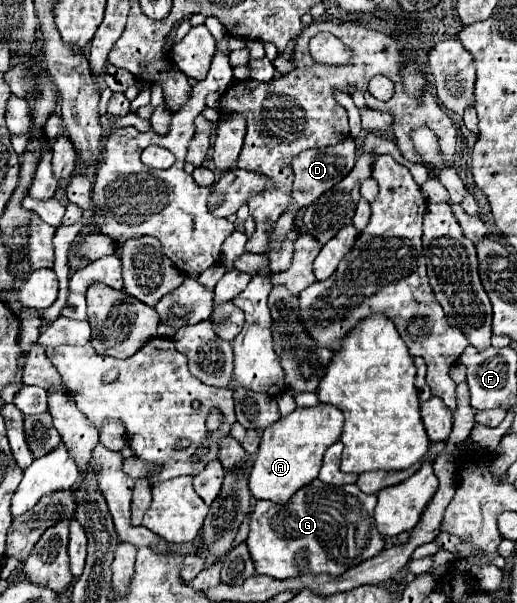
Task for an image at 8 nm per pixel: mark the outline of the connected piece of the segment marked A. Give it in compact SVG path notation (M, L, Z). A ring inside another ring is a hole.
M317 403L315 407L297 407L291 415L281 417L277 423L263 431L263 439L259 445L259 453L255 457L249 489L255 499L269 499L273 503L287 503L291 495L303 485L317 479L323 453L339 441L343 431L343 413L325 403Z

